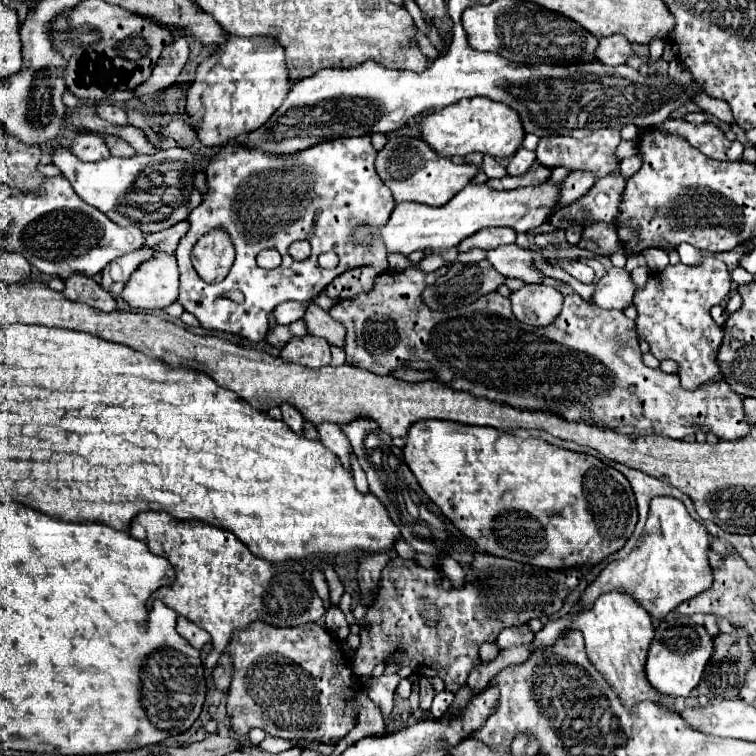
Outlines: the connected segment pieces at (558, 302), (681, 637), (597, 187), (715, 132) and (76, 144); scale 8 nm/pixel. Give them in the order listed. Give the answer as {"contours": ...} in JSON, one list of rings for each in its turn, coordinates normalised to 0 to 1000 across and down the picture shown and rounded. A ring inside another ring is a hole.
{"contours":[[[[693,376],[675,397],[680,418],[701,431],[725,431],[743,410],[743,389],[720,376]]],[[[881,820],[868,831],[865,847],[857,860],[854,873],[854,894],[862,910],[878,921],[910,921],[926,902],[931,881],[942,862],[942,844],[931,833],[931,828],[918,828],[905,820],[897,825],[886,825]]],[[[820,230],[802,233],[802,235],[791,238],[772,262],[767,262],[770,272],[780,275],[780,280],[786,280],[786,286],[791,286],[791,291],[812,294],[825,249],[828,249],[828,238]]],[[[881,159],[870,167],[878,175],[889,175],[902,180],[905,185],[910,185],[918,196],[923,196],[926,201],[931,201],[934,206],[944,209],[944,212],[976,212],[981,209],[981,198],[984,193],[979,188],[968,188],[960,183],[960,177],[944,167],[942,161],[931,161],[931,164],[907,164],[902,159]]],[[[106,175],[93,190],[93,201],[98,206],[103,206],[106,212],[111,212],[111,214],[127,214],[138,206],[140,209],[146,206],[146,198],[135,188],[135,183],[124,180],[122,175]]]]}

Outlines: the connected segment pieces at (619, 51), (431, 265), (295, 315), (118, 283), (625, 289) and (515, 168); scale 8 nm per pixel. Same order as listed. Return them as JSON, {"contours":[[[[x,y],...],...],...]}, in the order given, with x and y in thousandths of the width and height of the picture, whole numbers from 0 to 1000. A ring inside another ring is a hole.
{"contours":[[[[810,45],[810,48],[796,50],[788,69],[788,77],[807,87],[823,87],[831,82],[833,74],[839,74],[836,58],[823,45]]],[[[575,335],[562,339],[553,349],[553,353],[561,360],[573,360],[585,352],[591,352],[591,347]]],[[[373,399],[368,407],[362,407],[362,421],[368,429],[386,429],[399,421],[402,410],[405,399]]],[[[188,325],[183,331],[175,331],[153,344],[148,344],[138,357],[135,357],[135,381],[143,384],[143,386],[151,386],[151,389],[159,389],[169,373],[169,368],[175,365],[175,360],[193,344],[204,341],[209,333],[196,328],[196,325]]],[[[810,354],[788,376],[783,399],[802,410],[810,407],[823,410],[825,405],[836,402],[836,392],[839,392],[839,376],[833,360],[828,360],[825,354]]],[[[688,196],[688,198],[677,206],[677,212],[675,212],[675,217],[672,217],[669,225],[672,225],[672,230],[685,233],[685,230],[698,228],[698,222],[701,222],[706,214],[709,214],[709,201],[696,198],[696,196]]]]}

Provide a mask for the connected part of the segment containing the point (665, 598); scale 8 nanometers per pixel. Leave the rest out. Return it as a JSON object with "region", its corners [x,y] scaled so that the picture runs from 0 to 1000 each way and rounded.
{"region":[[[868,656],[860,664],[857,688],[849,709],[836,730],[815,743],[807,743],[794,762],[770,786],[770,802],[780,802],[796,783],[823,778],[833,783],[860,815],[878,817],[897,799],[923,788],[942,772],[942,751],[937,746],[939,706],[921,690],[907,669],[886,656]]]}

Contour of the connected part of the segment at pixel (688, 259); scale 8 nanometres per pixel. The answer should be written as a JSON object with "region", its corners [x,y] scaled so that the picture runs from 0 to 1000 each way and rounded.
{"region":[[[907,320],[897,323],[897,325],[894,325],[894,333],[899,336],[899,344],[902,344],[905,349],[921,349],[921,347],[923,347],[923,339],[929,339],[929,333],[926,333],[923,328],[918,328],[918,325],[907,323]]]}

